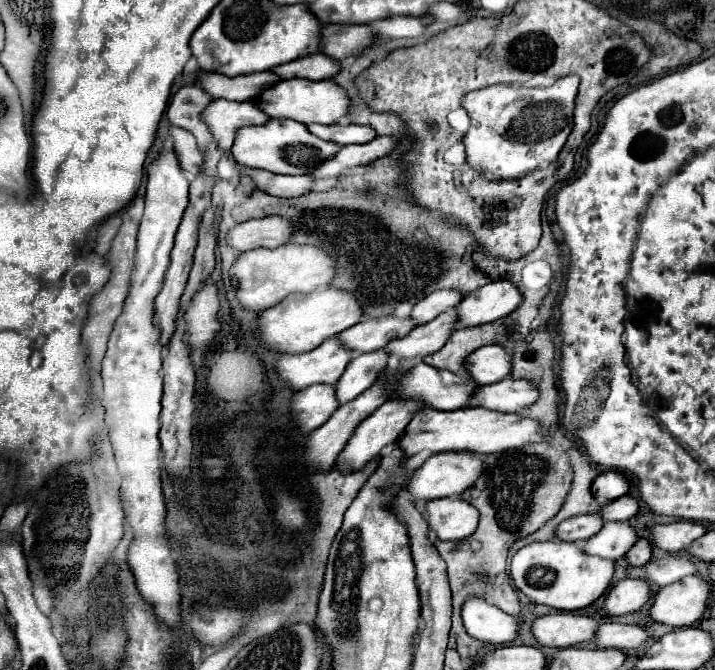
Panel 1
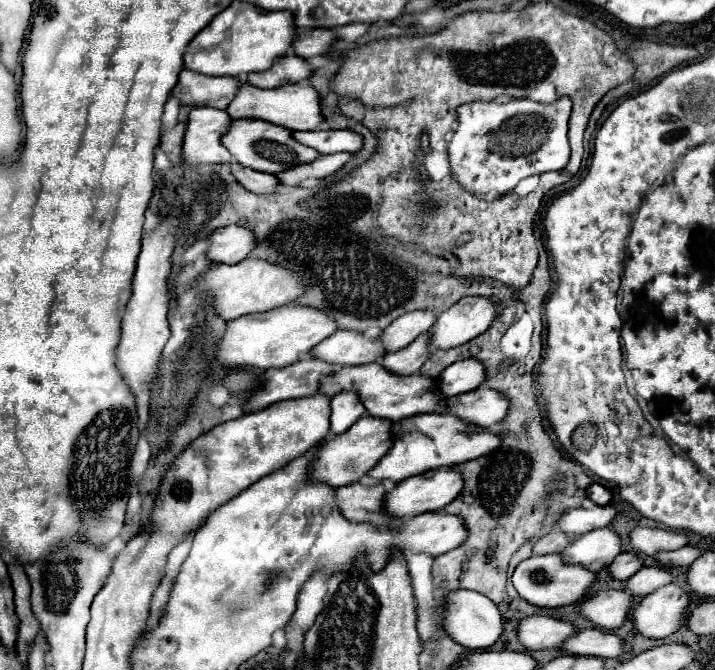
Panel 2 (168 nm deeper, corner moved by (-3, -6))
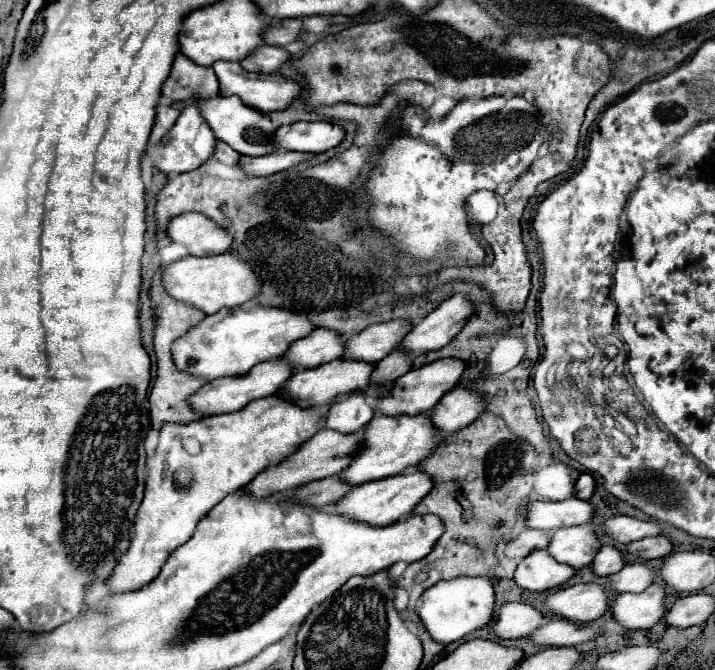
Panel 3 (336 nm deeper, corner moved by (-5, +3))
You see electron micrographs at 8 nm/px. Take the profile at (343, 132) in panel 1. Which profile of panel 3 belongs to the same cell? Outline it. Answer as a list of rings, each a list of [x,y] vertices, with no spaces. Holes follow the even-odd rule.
[[[297,121],[277,129],[275,141],[287,151],[323,153],[345,139],[345,129],[327,121]]]

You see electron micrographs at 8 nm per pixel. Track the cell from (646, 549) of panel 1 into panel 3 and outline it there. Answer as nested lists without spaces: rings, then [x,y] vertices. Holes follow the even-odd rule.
[[[603,545],[599,549],[599,555],[595,557],[595,561],[591,563],[591,569],[599,575],[599,577],[609,577],[617,571],[621,571],[625,567],[625,559],[621,555],[619,549],[611,547],[611,545]]]

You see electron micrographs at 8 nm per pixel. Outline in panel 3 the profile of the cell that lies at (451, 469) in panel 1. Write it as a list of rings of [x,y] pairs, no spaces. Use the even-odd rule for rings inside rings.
[[[413,469],[411,473],[401,473],[395,477],[385,477],[379,481],[369,481],[367,485],[359,485],[355,487],[351,493],[347,493],[345,499],[341,499],[339,503],[335,503],[331,509],[335,513],[347,515],[351,519],[359,519],[363,523],[375,523],[375,525],[387,525],[387,523],[395,523],[399,519],[405,519],[433,489],[433,479],[431,475],[427,475],[421,469]]]

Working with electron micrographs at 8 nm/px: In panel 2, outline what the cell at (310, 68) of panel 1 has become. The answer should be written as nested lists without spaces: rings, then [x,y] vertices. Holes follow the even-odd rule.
[[[285,54],[281,60],[277,60],[277,64],[273,64],[273,68],[265,72],[251,72],[247,82],[257,88],[277,88],[289,82],[303,82],[311,76],[311,72],[313,68],[309,62],[295,54]]]

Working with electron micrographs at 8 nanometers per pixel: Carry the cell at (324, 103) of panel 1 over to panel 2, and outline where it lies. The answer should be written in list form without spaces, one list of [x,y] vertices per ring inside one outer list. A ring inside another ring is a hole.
[[[241,82],[237,96],[231,100],[231,104],[225,112],[231,118],[257,118],[257,120],[265,120],[265,122],[283,126],[287,130],[317,130],[317,128],[323,128],[319,94],[307,82],[285,84],[285,86],[279,86],[279,88],[271,88],[271,90],[261,90],[261,88],[251,86],[249,82]]]

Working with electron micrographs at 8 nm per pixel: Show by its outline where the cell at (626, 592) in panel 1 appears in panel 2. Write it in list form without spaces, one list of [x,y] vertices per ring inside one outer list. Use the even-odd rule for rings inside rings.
[[[601,590],[579,604],[579,614],[593,624],[605,630],[615,630],[623,624],[629,610],[633,606],[633,598],[623,590]]]

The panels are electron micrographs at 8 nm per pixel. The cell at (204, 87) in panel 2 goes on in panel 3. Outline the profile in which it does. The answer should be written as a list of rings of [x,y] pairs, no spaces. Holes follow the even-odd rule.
[[[183,53],[175,57],[173,71],[163,83],[163,95],[171,97],[173,101],[187,101],[187,99],[211,99],[219,95],[219,81],[215,71],[209,67],[199,67]]]

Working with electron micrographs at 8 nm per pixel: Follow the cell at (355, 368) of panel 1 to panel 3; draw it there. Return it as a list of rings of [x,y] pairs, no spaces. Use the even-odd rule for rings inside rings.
[[[349,393],[333,401],[325,415],[325,427],[341,433],[355,433],[363,429],[373,417],[373,409],[359,393]]]

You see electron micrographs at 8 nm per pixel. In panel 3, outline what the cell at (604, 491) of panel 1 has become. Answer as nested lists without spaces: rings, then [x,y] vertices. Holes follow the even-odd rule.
[[[583,473],[579,479],[577,479],[577,483],[575,483],[575,497],[579,497],[579,499],[591,499],[593,497],[593,493],[595,493],[595,479],[593,479],[593,475],[589,475],[589,473]]]

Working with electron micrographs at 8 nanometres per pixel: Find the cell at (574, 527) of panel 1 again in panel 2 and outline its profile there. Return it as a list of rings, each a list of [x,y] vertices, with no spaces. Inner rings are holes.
[[[551,530],[549,534],[545,534],[543,538],[539,538],[533,544],[533,554],[537,554],[537,556],[539,554],[561,554],[569,542],[571,540],[567,538],[567,534],[559,532],[559,530]]]

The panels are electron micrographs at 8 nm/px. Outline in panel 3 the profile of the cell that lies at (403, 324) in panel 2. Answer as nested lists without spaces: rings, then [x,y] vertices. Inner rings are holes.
[[[391,319],[383,323],[373,323],[345,343],[345,359],[377,363],[393,349],[397,349],[397,345],[411,331],[411,327],[413,321],[409,319]]]

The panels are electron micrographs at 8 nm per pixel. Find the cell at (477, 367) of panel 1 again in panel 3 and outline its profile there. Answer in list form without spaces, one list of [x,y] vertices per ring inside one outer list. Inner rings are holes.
[[[439,359],[435,363],[427,363],[427,367],[419,367],[419,369],[411,369],[407,375],[399,377],[393,383],[393,389],[387,397],[379,399],[379,407],[385,415],[419,415],[419,413],[427,413],[431,411],[439,399],[451,391],[455,385],[459,385],[461,377],[465,371],[465,361],[461,359]]]

